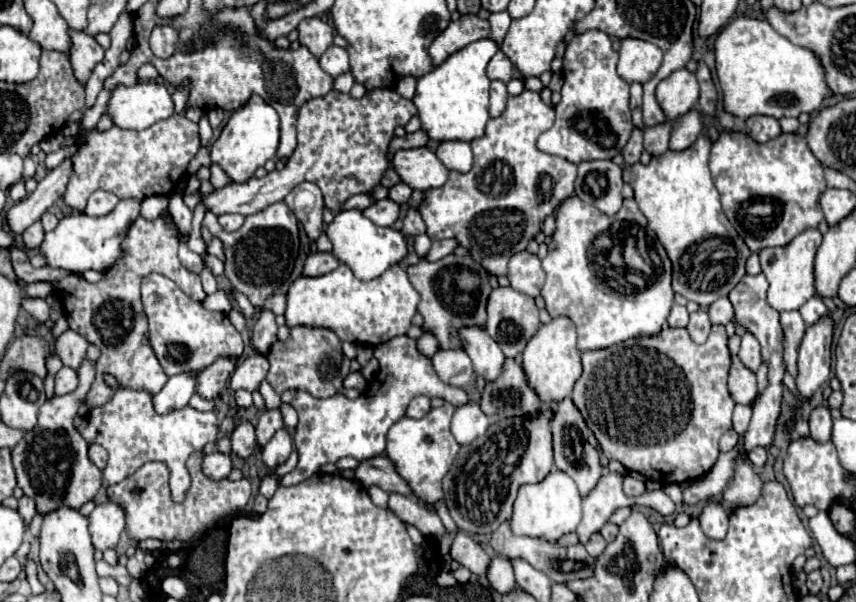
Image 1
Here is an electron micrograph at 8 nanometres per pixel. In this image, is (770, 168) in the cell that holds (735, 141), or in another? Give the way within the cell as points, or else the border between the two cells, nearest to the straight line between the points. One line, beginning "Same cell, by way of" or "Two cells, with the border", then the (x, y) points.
Same cell, by way of (754, 152)

